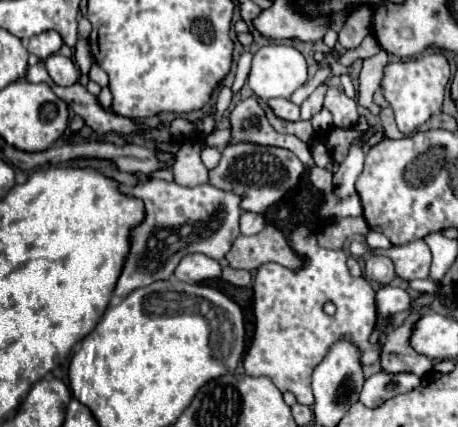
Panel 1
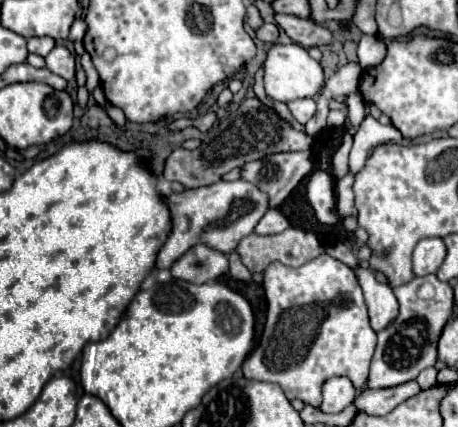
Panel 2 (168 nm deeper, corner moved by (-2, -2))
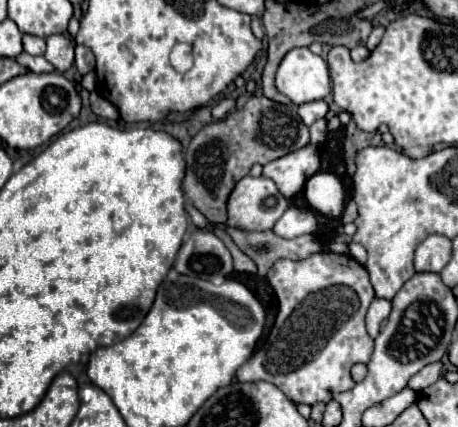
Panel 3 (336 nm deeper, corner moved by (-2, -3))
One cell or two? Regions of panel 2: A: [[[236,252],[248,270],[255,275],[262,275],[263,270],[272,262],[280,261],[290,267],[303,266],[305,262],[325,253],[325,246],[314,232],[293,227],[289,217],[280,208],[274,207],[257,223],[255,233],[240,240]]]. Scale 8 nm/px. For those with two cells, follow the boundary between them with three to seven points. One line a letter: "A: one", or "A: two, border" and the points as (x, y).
A: two, border (291, 226), (279, 233), (254, 233)

